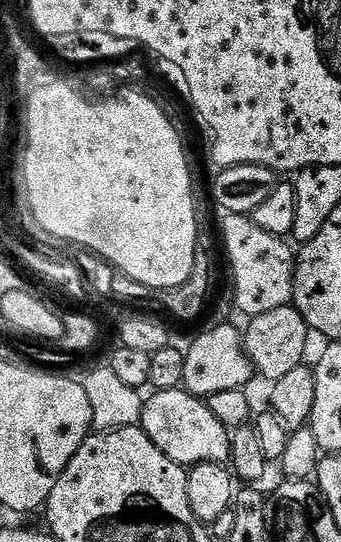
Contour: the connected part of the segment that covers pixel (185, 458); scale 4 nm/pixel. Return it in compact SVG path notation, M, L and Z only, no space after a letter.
M184 389L171 391L154 390L152 394L153 396L148 396L145 399L145 408L141 414L139 426L142 431L147 433L147 437L151 437L151 441L155 441L155 445L159 450L167 453L167 457L171 457L171 461L181 464L186 469L192 469L198 463L219 463L225 465L230 462L230 428L225 427L223 421L219 421L219 417L215 417L215 413L211 413L208 402L204 398L190 395Z

